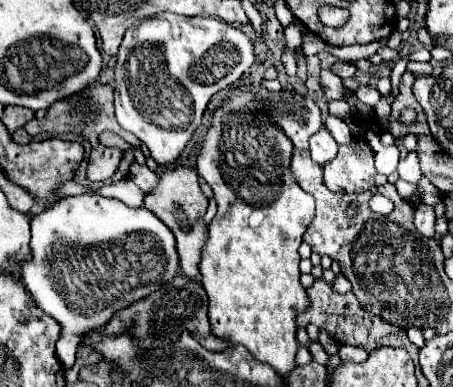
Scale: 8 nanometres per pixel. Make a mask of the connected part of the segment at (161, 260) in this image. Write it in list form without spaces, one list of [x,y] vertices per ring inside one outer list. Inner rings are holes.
[[[77,195],[77,197],[63,197],[61,201],[57,201],[57,205],[53,205],[51,209],[47,211],[41,211],[37,215],[33,215],[33,221],[31,221],[31,251],[33,251],[33,259],[29,263],[23,263],[23,271],[21,271],[21,277],[23,277],[23,283],[25,287],[29,289],[29,293],[33,295],[35,303],[39,309],[43,309],[45,313],[49,313],[59,325],[61,325],[61,337],[57,341],[57,357],[61,361],[61,365],[65,369],[71,369],[77,361],[75,353],[77,353],[77,343],[83,339],[83,335],[91,329],[97,329],[101,325],[105,325],[111,315],[119,309],[125,309],[127,305],[147,297],[149,293],[155,293],[157,289],[161,289],[161,285],[165,285],[165,281],[171,281],[177,271],[179,271],[179,257],[177,257],[177,241],[173,237],[173,231],[161,221],[157,219],[149,209],[145,207],[139,207],[139,209],[131,209],[127,205],[123,205],[119,199],[109,199],[109,197],[99,197],[99,195]]]

